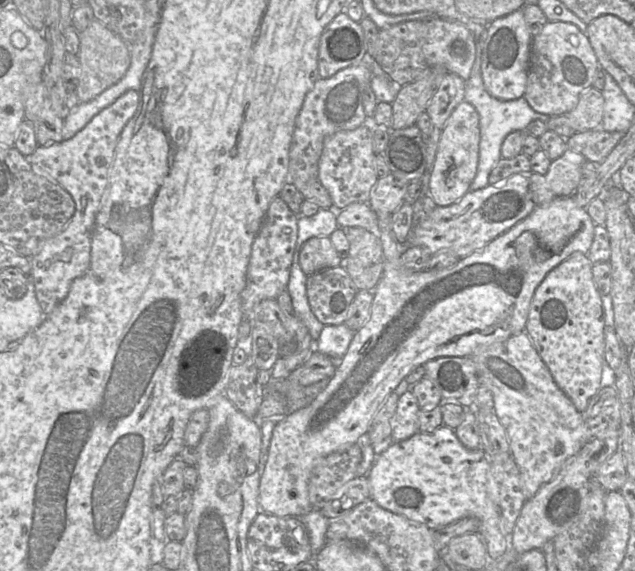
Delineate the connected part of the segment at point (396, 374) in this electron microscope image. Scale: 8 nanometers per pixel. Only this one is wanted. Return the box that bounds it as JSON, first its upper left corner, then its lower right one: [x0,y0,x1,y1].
[258,195,595,517]

